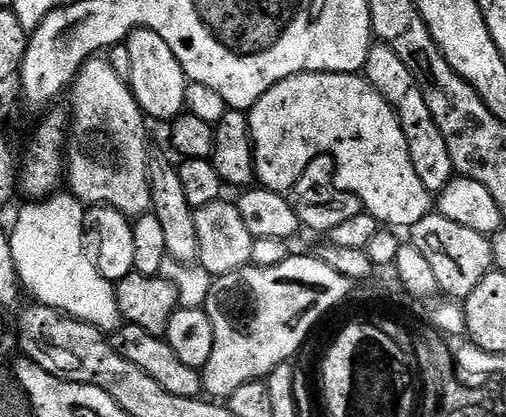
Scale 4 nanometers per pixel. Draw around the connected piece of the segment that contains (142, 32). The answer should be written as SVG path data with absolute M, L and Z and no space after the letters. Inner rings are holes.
M135 27L129 31L126 45L130 52L130 87L144 111L145 117L156 120L175 121L185 111L184 99L188 96L189 81L184 75L174 50L154 30Z

